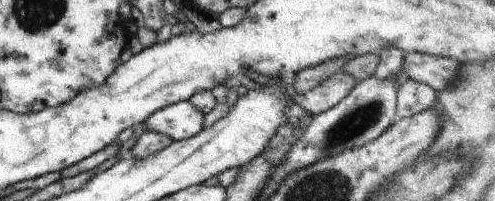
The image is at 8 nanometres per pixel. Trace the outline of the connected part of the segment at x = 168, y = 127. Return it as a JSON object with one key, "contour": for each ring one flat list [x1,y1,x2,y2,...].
{"contour":[[181,101,154,112,145,122,146,130,182,141,198,135,203,130,203,121,202,112,189,101]]}

